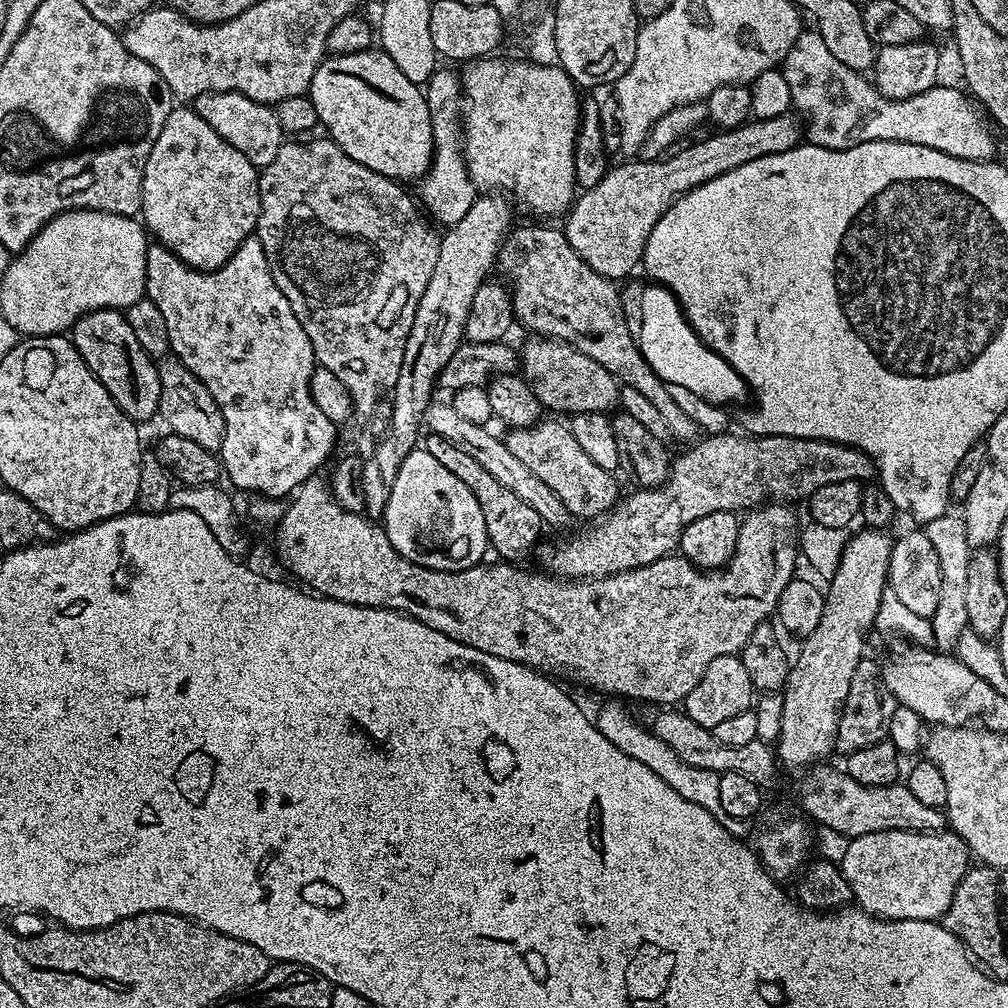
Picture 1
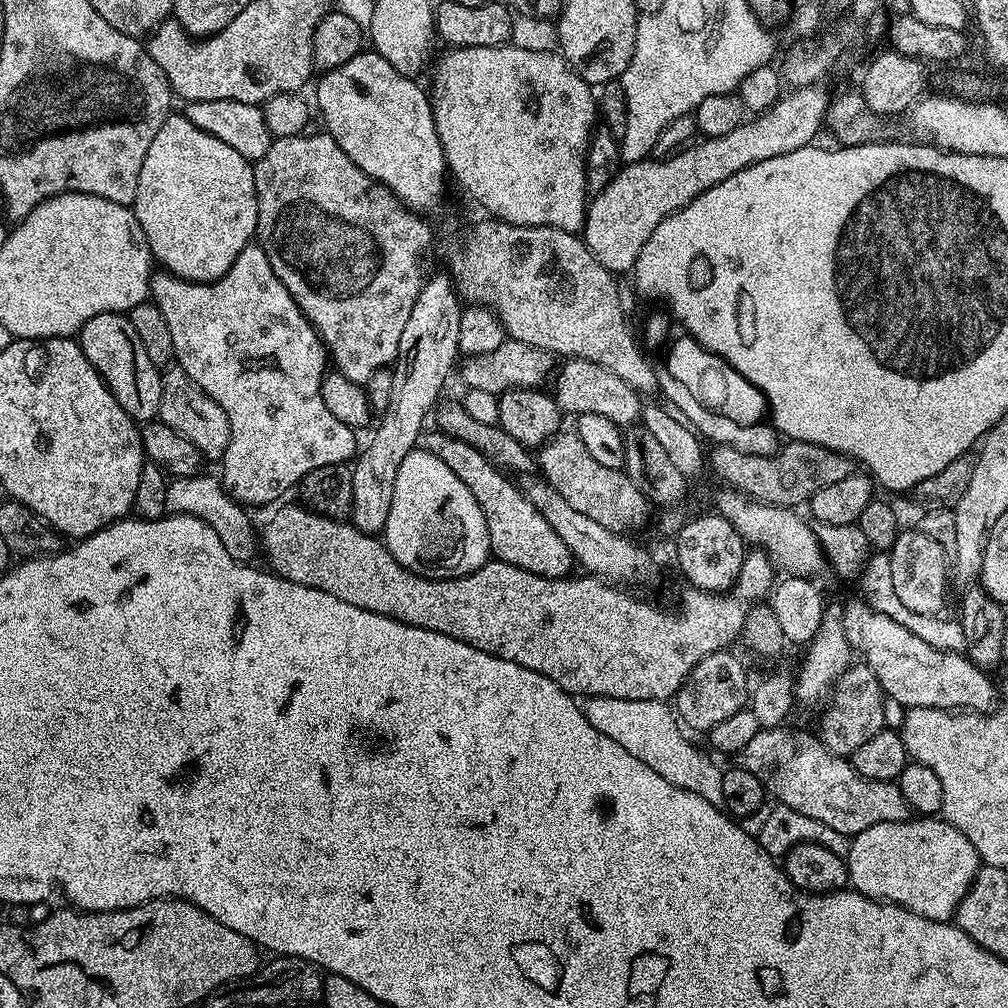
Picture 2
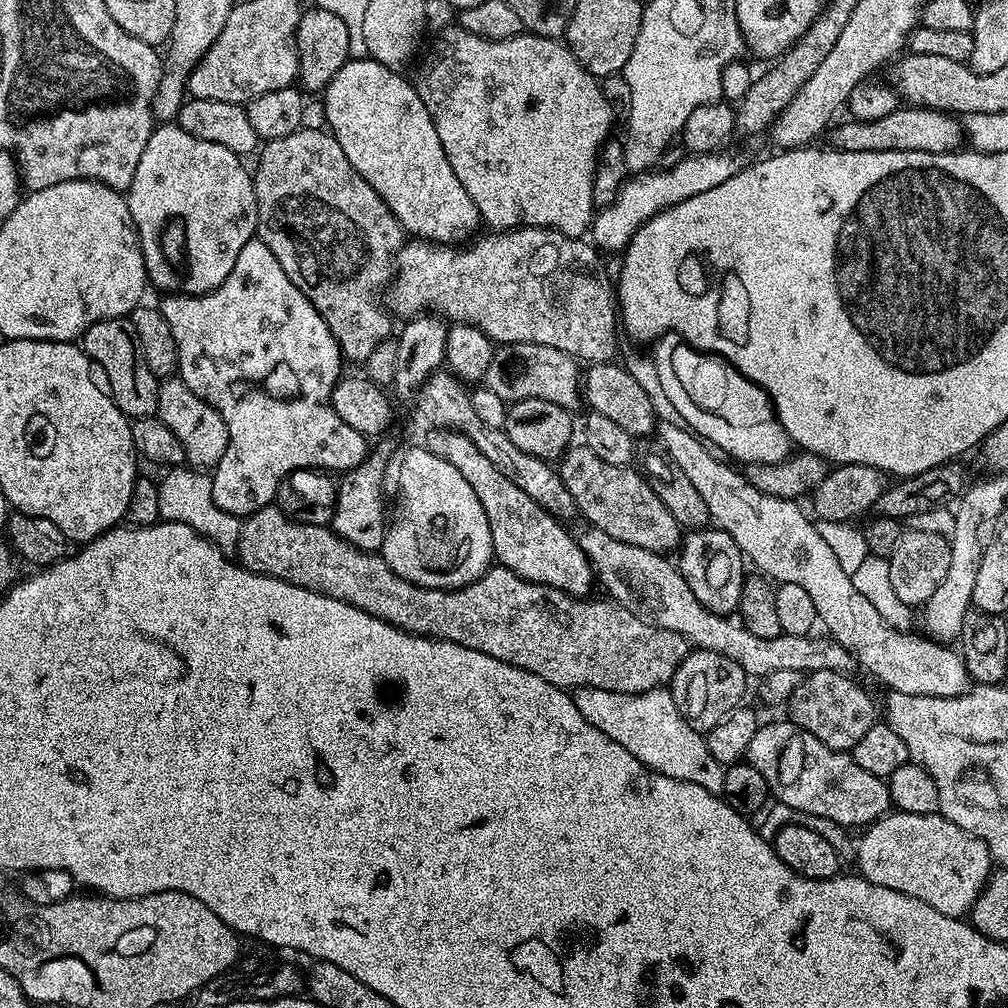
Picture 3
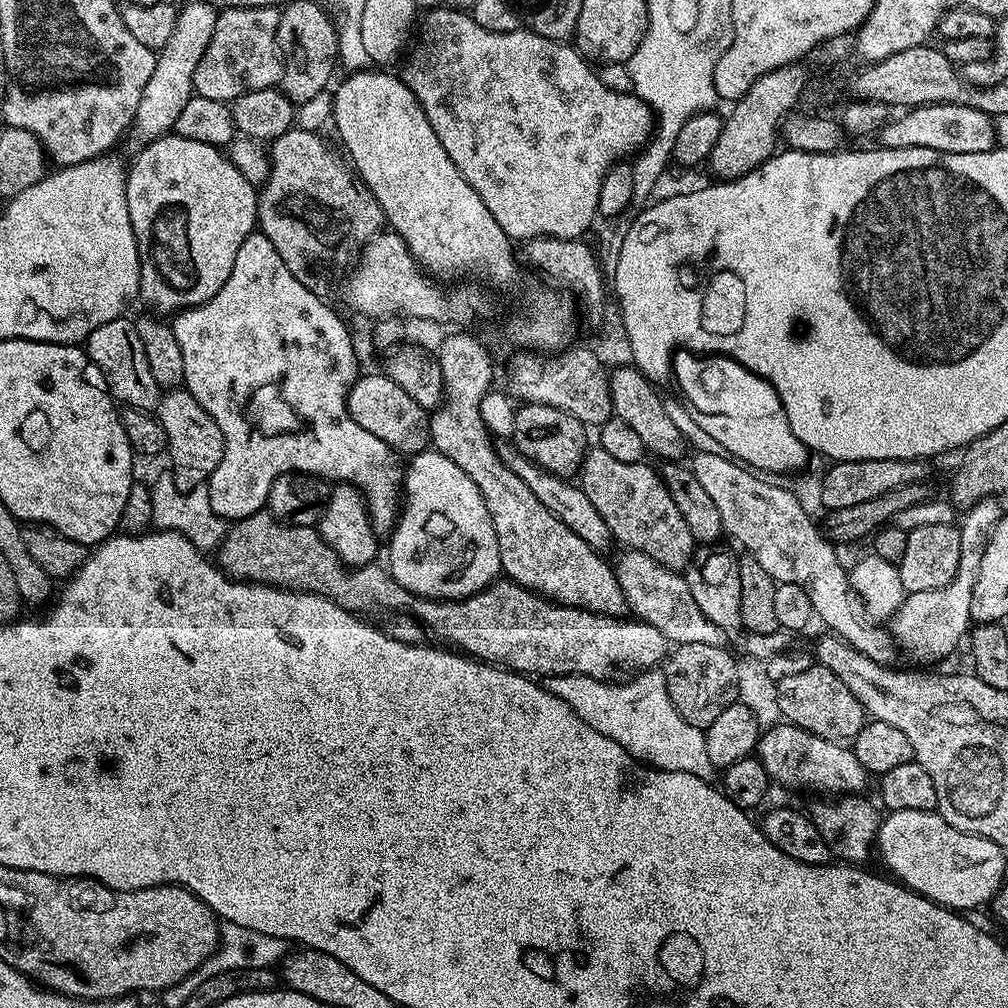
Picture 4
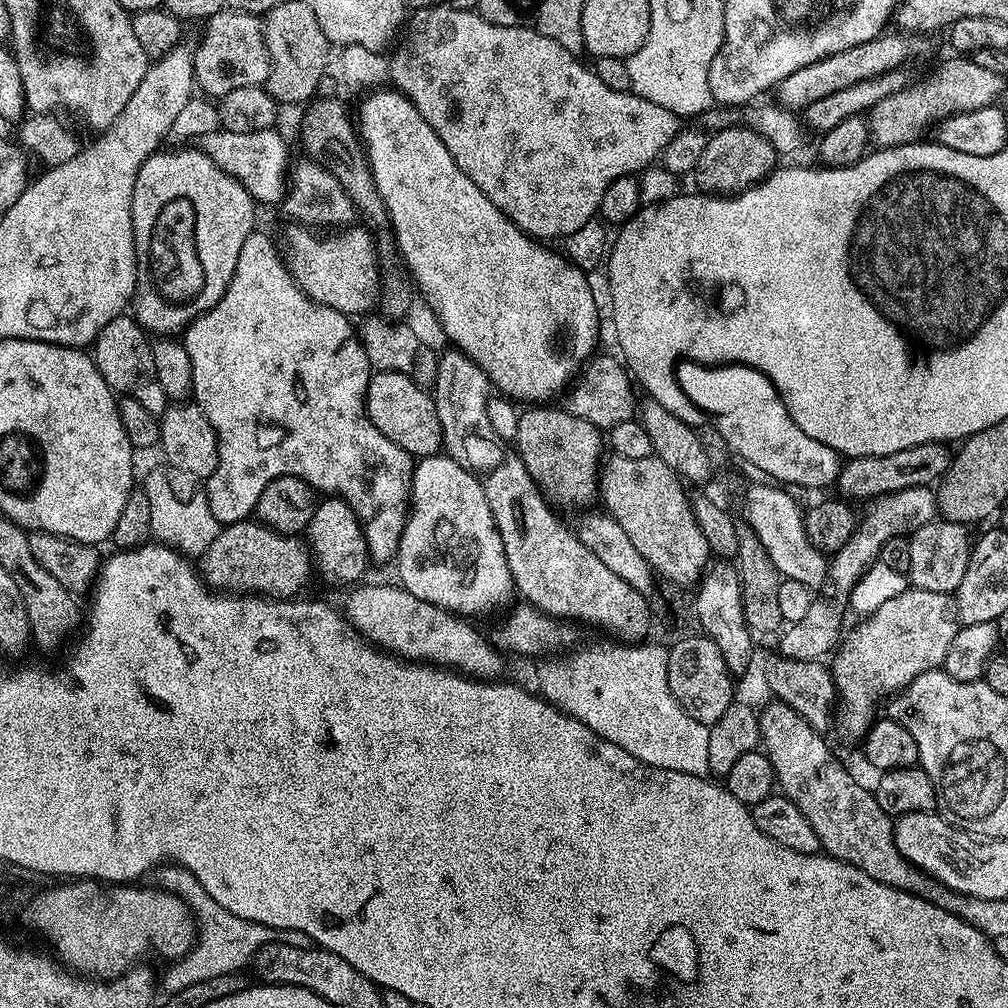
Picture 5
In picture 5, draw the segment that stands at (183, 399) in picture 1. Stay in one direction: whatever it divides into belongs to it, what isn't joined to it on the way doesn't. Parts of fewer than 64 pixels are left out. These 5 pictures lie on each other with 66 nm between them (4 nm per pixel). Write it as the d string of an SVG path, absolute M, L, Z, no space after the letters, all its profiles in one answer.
M172 402L164 409L164 413L158 417L160 421L160 443L159 451L164 451L163 463L167 465L173 473L174 478L170 480L170 487L174 494L184 500L189 500L196 492L201 491L202 485L210 479L216 469L218 462L218 442L216 441L216 431L214 426L210 426L210 422L206 418L206 414L194 402Z

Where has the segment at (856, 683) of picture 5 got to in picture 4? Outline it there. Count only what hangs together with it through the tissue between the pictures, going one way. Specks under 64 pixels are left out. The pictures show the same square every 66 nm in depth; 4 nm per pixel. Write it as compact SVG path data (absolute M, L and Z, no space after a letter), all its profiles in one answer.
M996 498L983 500L959 517L962 554L958 558L958 570L954 578L946 582L946 586L938 586L938 590L907 593L892 613L890 631L901 653L909 652L916 660L940 660L950 655L959 644L961 647L962 641L969 635L972 620L970 594L974 594L974 578L978 578L978 569L982 567L986 542L990 534L994 534L994 526L998 526L1002 515L1000 502Z

